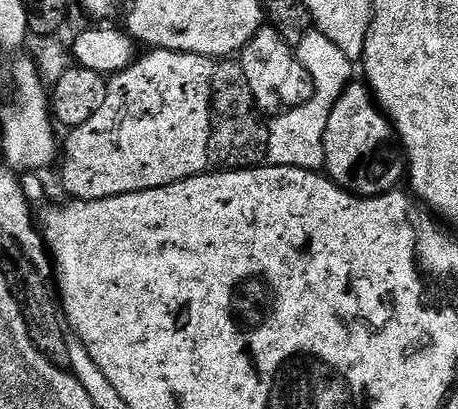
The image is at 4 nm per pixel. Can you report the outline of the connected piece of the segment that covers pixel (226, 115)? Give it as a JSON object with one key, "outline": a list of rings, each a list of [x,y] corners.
{"outline":[[[240,75],[214,79],[211,85],[211,127],[209,129],[209,158],[225,170],[255,168],[266,163],[269,129],[259,111],[255,98]]]}

